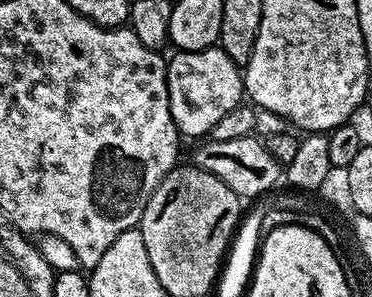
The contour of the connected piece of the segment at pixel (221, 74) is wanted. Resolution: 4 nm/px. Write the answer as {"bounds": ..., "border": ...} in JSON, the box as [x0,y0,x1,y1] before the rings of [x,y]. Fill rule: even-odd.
{"bounds":[168,46,242,137],"border":[[[220,46],[197,52],[177,51],[175,55],[168,60],[168,97],[176,128],[185,137],[211,133],[212,127],[241,103],[242,76],[238,64]]]}

